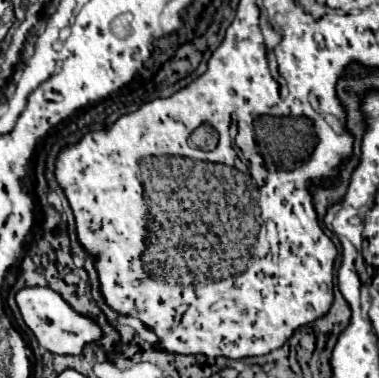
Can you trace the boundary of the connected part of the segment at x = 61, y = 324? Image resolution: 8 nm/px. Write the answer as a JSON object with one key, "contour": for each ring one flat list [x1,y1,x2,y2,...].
{"contour":[[24,288,16,294,16,302,24,322,34,332,38,344,54,354,82,354,86,344,98,342,102,338,102,330,94,318,72,310,72,306,50,288]]}

